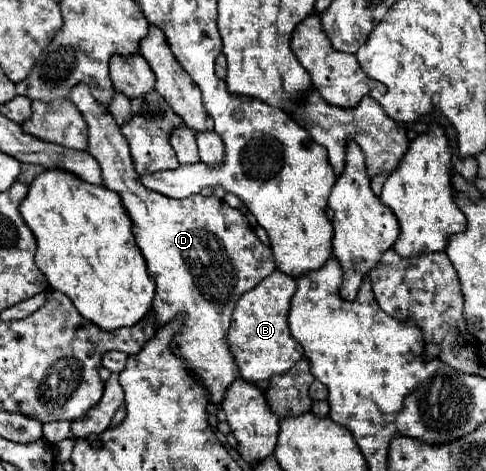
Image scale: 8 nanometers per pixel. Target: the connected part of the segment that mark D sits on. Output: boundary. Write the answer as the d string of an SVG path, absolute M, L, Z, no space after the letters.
M83 83L71 91L69 99L75 103L75 107L81 111L81 115L87 121L87 127L89 127L89 149L87 151L101 165L105 187L115 191L121 197L123 207L133 223L131 231L135 235L135 241L149 265L149 275L157 285L153 305L151 305L155 327L161 329L167 323L171 323L173 319L183 321L183 329L171 339L171 351L185 361L187 371L191 371L195 383L199 383L201 387L207 389L209 401L213 405L221 405L225 391L235 383L235 379L241 379L239 367L235 365L235 359L233 359L229 343L227 343L227 329L231 323L231 313L243 293L253 289L261 279L265 279L267 275L271 275L275 271L273 253L271 253L269 245L263 245L257 239L257 235L249 227L247 217L239 209L233 209L225 201L217 199L215 195L211 195L211 197L191 195L191 197L185 197L179 201L179 199L169 199L165 195L159 195L159 193L143 187L137 179L139 177L137 171L133 169L127 141L123 139L123 133L117 127L113 115L103 111L99 107L99 103L95 103L89 87Z

